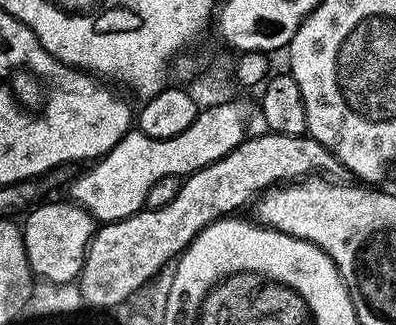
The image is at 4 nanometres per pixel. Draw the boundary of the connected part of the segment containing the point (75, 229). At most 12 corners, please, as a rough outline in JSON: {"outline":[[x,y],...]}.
{"outline":[[43,201],[21,223],[32,276],[74,284],[97,221]]}

